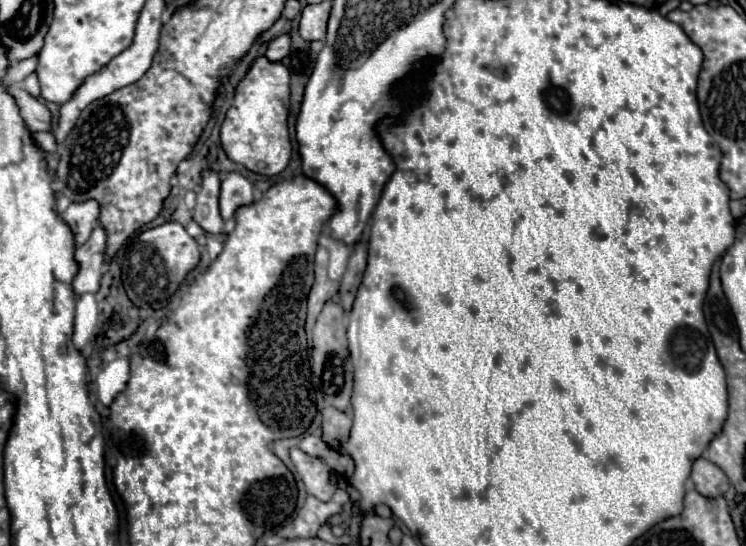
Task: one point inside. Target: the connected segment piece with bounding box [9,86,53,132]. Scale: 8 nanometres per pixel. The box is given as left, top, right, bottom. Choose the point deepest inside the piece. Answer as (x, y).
(37, 117)

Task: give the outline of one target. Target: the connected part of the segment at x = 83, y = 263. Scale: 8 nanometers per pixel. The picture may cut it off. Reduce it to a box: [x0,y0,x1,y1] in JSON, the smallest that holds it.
[73,226,107,294]

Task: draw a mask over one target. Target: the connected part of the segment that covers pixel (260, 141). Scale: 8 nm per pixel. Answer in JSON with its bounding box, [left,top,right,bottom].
[221,56,291,176]

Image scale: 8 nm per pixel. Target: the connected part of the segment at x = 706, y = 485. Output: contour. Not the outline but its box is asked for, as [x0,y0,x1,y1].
[691,458,729,498]

